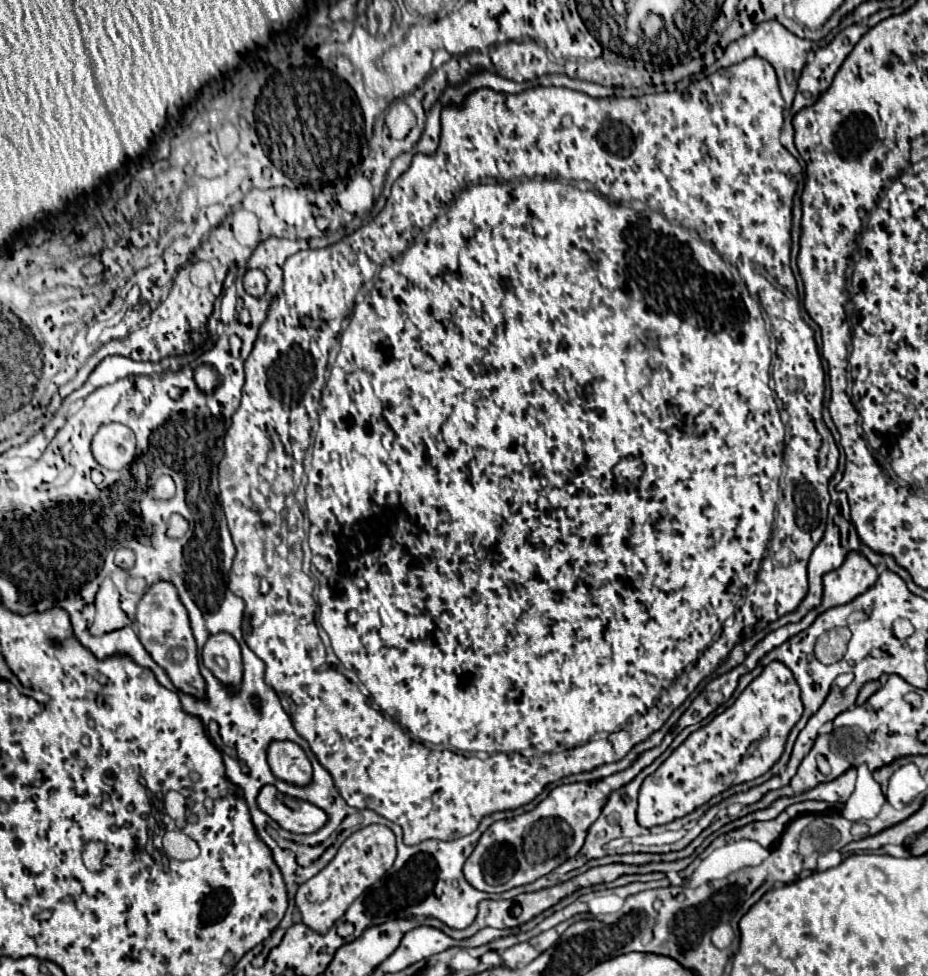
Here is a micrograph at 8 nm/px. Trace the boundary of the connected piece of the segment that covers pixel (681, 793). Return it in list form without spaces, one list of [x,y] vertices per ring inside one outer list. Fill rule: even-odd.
[[[769,662],[763,672],[721,714],[677,746],[671,756],[643,780],[637,822],[645,828],[673,822],[693,812],[723,790],[763,776],[783,754],[791,728],[803,714],[799,686],[783,662]]]

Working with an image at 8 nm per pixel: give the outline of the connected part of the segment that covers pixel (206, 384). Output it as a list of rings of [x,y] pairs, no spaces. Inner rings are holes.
[[[201,364],[195,368],[195,374],[193,374],[195,382],[197,382],[197,388],[199,390],[205,390],[205,394],[209,394],[209,390],[215,390],[217,388],[217,382],[219,382],[219,374],[213,366],[209,364]]]

